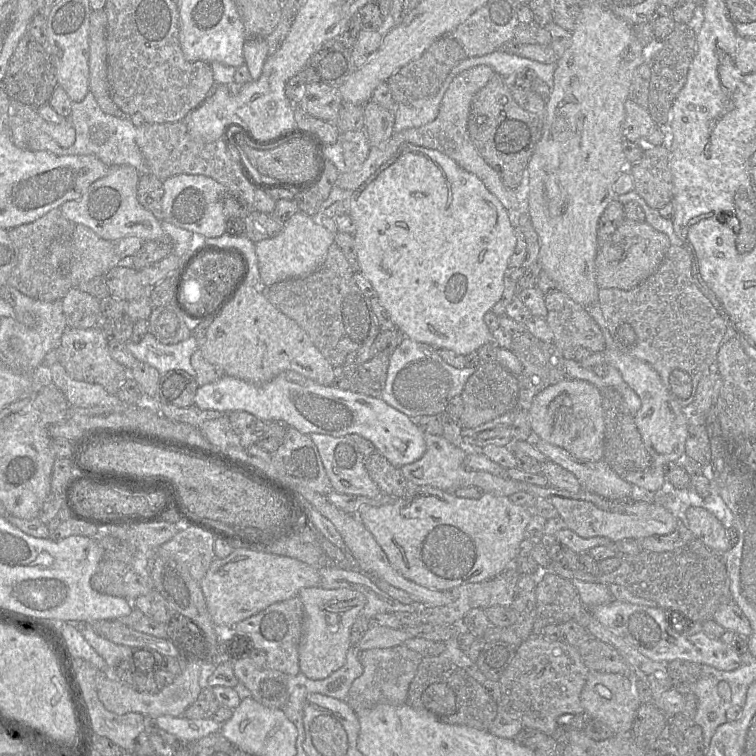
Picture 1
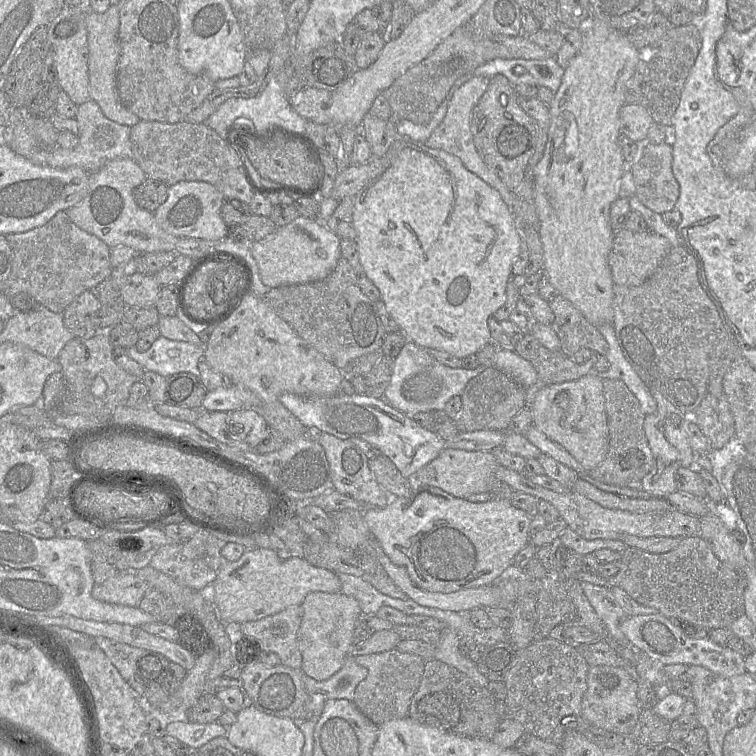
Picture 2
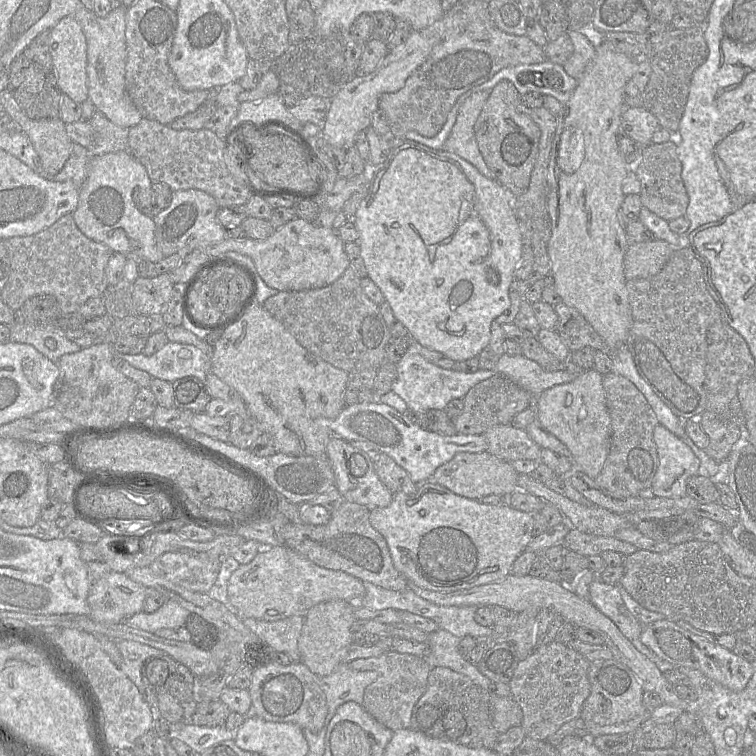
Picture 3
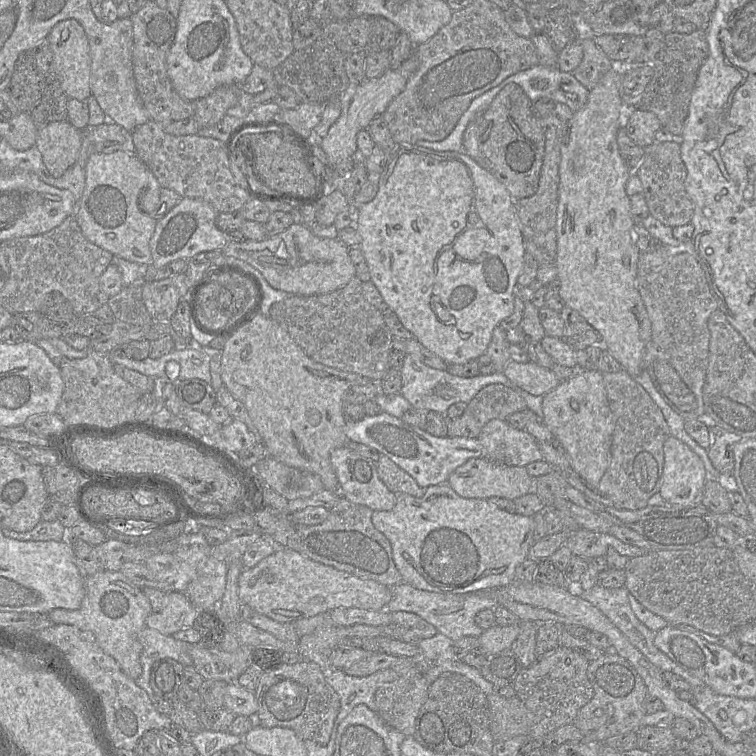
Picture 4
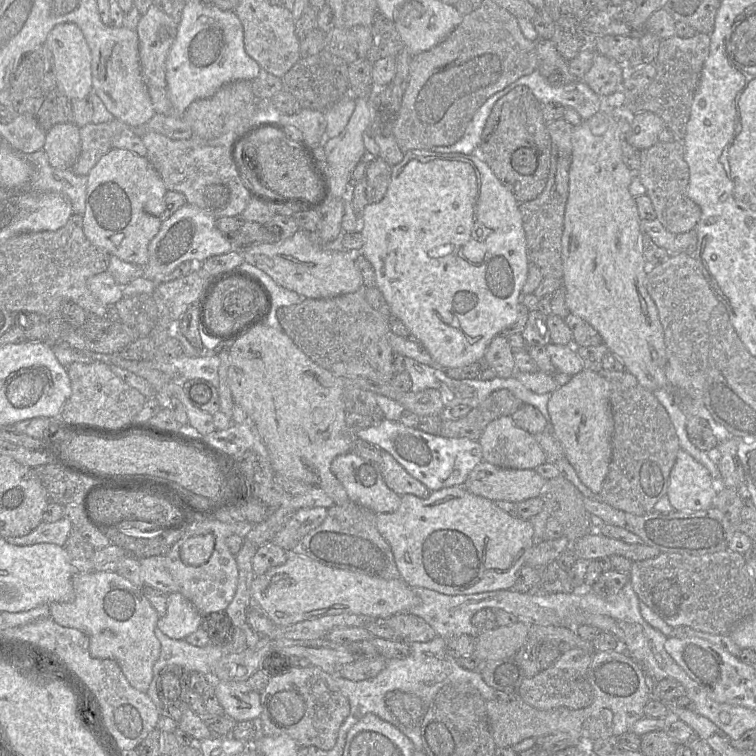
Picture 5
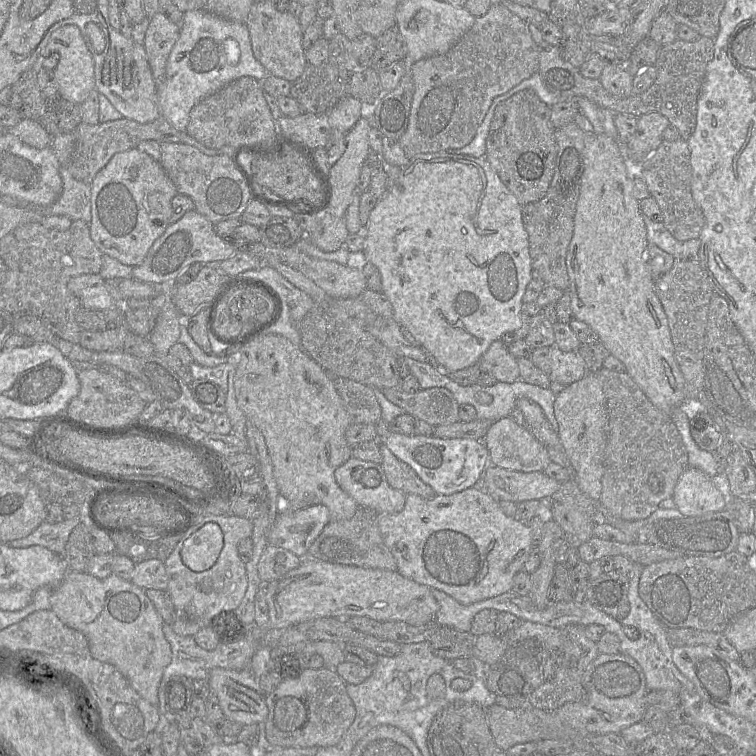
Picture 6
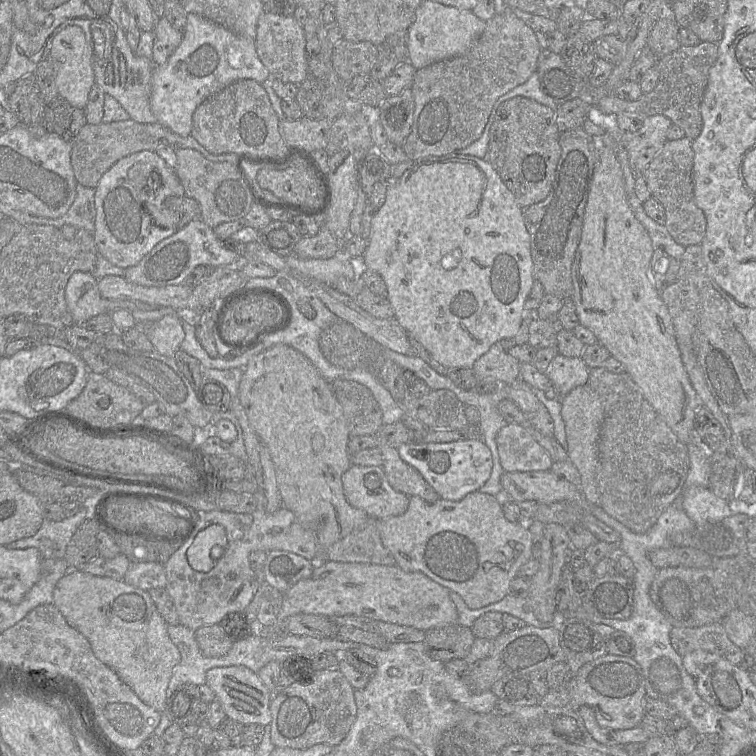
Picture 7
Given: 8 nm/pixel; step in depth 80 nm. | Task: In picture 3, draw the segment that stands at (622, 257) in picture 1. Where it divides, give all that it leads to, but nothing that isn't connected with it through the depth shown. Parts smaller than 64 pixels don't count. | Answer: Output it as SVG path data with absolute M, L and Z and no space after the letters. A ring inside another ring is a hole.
M656 238L629 243L623 262L626 280L655 276L666 265L673 251L674 248L668 242Z

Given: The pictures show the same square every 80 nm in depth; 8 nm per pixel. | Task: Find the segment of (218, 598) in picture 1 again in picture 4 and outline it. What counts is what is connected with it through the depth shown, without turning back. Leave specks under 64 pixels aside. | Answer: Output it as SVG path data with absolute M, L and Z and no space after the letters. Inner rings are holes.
M277 547L273 554L262 559L256 566L242 570L238 579L238 596L242 605L248 605L256 612L280 623L292 623L298 619L314 617L337 608L384 610L392 594L388 586L321 564L295 550Z

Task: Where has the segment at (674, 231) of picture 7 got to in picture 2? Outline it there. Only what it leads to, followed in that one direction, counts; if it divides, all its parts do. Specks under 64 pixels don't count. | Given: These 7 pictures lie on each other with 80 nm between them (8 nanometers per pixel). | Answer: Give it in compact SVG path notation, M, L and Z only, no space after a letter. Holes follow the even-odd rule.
M667 143L642 145L637 161L630 166L635 195L652 211L663 214L675 209L680 187L673 170L673 148Z

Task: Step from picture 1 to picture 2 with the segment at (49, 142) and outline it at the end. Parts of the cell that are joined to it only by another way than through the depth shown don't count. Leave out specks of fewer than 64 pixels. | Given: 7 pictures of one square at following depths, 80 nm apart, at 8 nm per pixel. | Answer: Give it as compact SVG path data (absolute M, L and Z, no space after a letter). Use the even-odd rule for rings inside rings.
M93 99L78 105L75 119L78 123L79 143L74 149L43 147L33 132L23 123L11 123L13 126L13 140L8 145L14 152L34 164L57 169L79 167L87 173L96 173L111 160L120 158L134 159L130 141L131 127L108 119Z

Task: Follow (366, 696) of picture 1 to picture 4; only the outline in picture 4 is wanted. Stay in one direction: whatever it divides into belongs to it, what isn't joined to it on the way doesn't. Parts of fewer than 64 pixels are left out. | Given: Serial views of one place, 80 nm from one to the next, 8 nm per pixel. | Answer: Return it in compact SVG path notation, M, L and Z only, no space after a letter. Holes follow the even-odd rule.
M381 651L366 659L358 660L342 670L351 676L364 677L384 669L394 670L398 673L398 678L393 682L385 683L375 692L377 714L387 725L405 736L414 737L416 718L422 705L427 700L431 684L422 675L412 657L394 656Z

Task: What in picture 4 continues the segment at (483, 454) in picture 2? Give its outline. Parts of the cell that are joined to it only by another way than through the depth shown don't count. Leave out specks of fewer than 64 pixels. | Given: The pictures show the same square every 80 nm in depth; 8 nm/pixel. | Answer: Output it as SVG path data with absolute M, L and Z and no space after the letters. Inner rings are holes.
M484 457L471 458L459 466L449 476L447 484L461 497L470 499L488 499L501 497L515 500L530 492L534 492L535 479L525 467L508 466L490 461Z

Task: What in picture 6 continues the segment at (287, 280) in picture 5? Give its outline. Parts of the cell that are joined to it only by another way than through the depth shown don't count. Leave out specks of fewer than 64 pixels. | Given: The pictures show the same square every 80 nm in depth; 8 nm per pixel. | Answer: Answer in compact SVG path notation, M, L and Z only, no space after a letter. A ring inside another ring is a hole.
M294 245L279 251L280 259L300 271L332 298L356 298L367 289L362 270L334 261L316 259Z

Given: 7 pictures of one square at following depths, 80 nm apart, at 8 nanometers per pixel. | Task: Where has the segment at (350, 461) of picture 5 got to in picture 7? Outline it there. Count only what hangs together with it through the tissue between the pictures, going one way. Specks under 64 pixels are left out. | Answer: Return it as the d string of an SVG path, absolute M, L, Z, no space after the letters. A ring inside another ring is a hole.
M352 464L343 473L342 485L345 498L355 508L363 510L371 519L382 520L400 516L409 506L409 496L395 491L389 484L382 466L360 466Z

